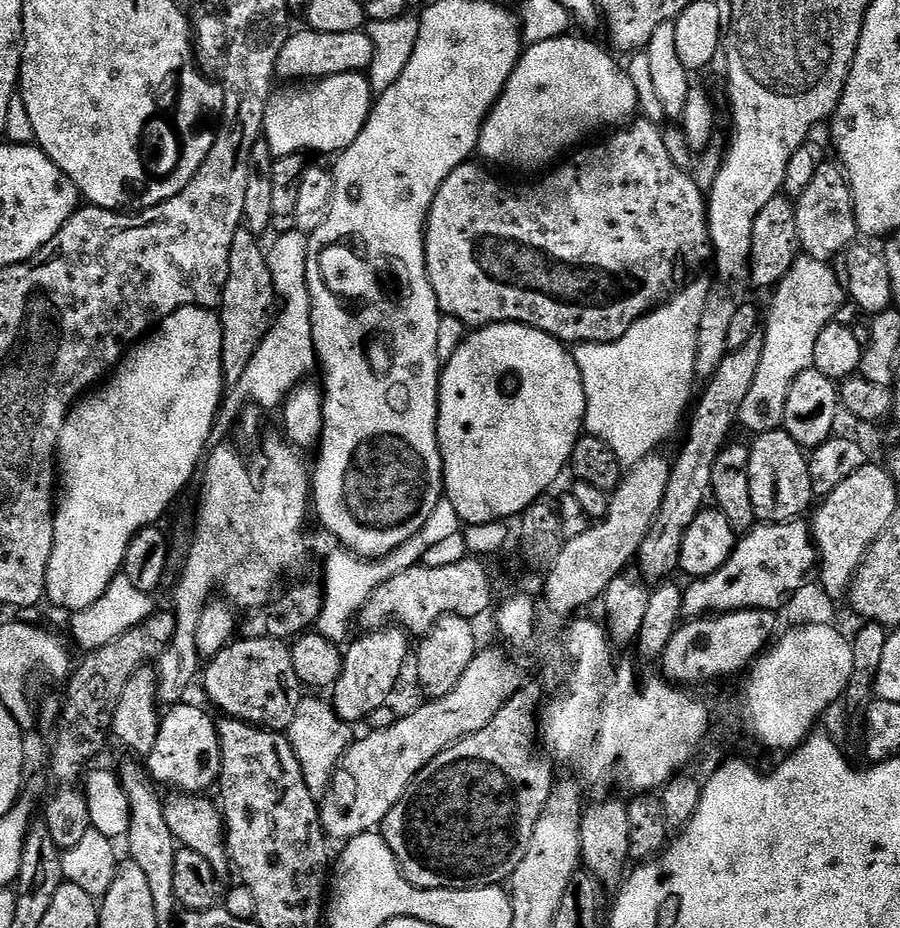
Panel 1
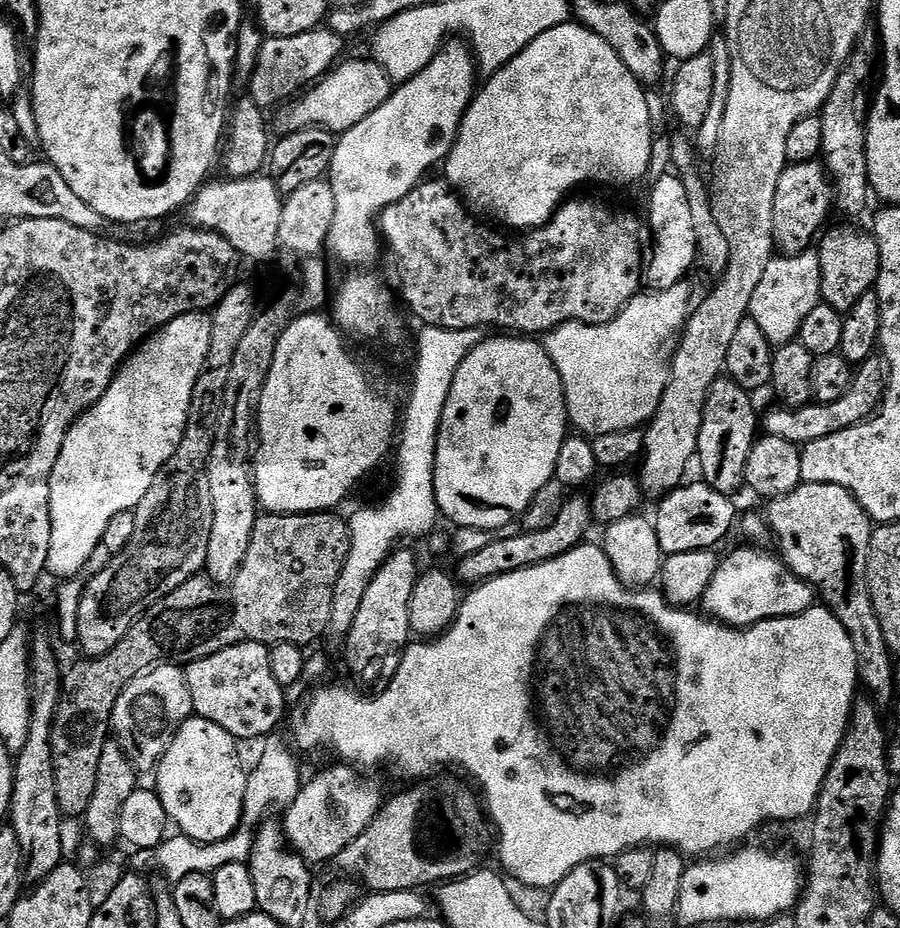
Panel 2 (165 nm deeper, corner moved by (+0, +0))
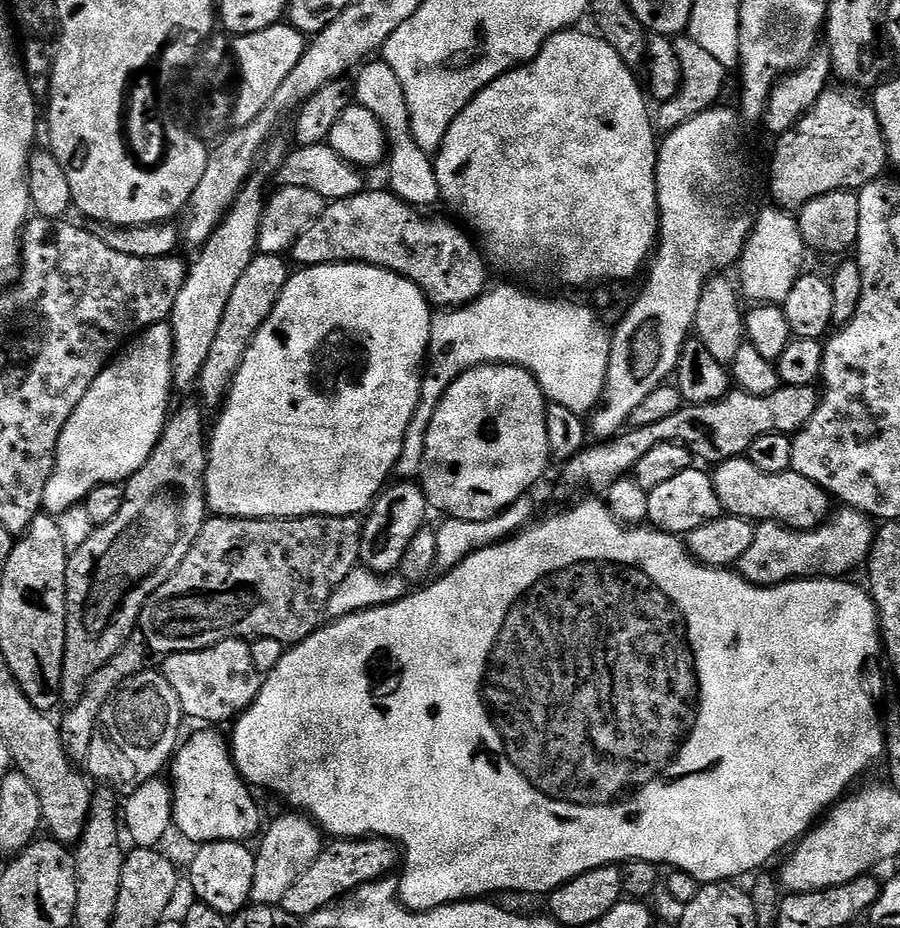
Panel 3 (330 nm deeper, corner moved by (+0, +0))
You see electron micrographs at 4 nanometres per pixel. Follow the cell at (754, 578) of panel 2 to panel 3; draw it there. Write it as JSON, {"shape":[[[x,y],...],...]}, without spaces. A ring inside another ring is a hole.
{"shape":[[[841,507],[840,513],[811,532],[796,532],[792,528],[785,528],[783,524],[769,524],[760,522],[755,525],[754,542],[750,542],[750,550],[742,554],[738,565],[739,575],[760,588],[773,588],[776,584],[788,584],[792,580],[811,580],[813,578],[844,578],[856,567],[863,565],[872,551],[874,539],[874,524],[863,512],[855,508]]]}

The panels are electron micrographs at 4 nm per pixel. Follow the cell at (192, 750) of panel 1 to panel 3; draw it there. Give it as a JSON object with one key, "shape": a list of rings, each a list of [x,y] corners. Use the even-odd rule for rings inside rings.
{"shape":[[[200,731],[204,732],[194,733],[177,747],[170,764],[175,831],[180,831],[192,846],[223,840],[251,841],[251,836],[255,837],[261,831],[260,808],[252,797],[253,789],[244,783],[240,771],[236,769],[229,741],[216,733],[219,731]]]}

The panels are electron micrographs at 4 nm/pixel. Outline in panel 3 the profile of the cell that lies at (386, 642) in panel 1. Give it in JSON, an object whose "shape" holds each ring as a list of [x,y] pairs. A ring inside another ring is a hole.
{"shape":[[[389,483],[373,499],[377,499],[373,504],[371,501],[370,511],[363,517],[360,529],[360,564],[379,576],[387,576],[399,569],[402,554],[406,554],[406,546],[410,546],[410,542],[414,542],[414,534],[418,534],[426,526],[427,520],[424,519],[430,513],[428,499],[419,483],[396,483],[400,484]]]}

